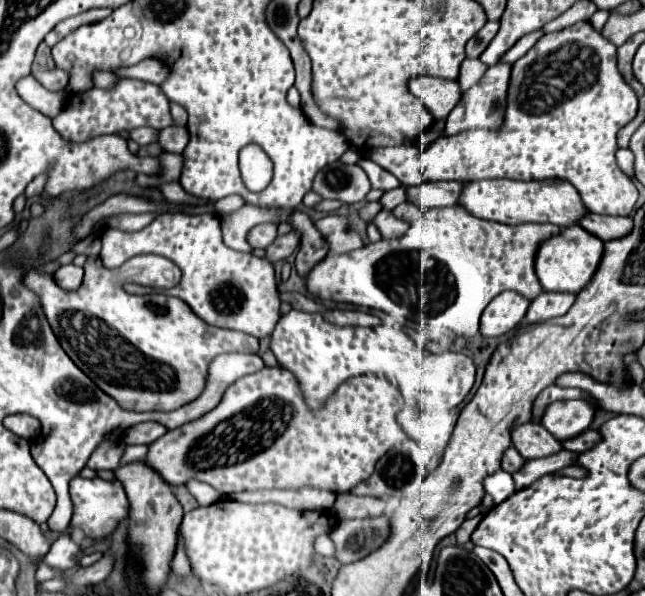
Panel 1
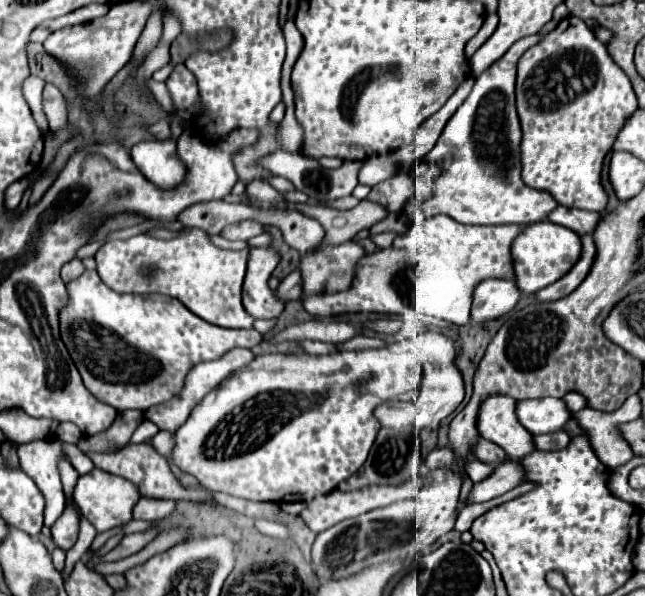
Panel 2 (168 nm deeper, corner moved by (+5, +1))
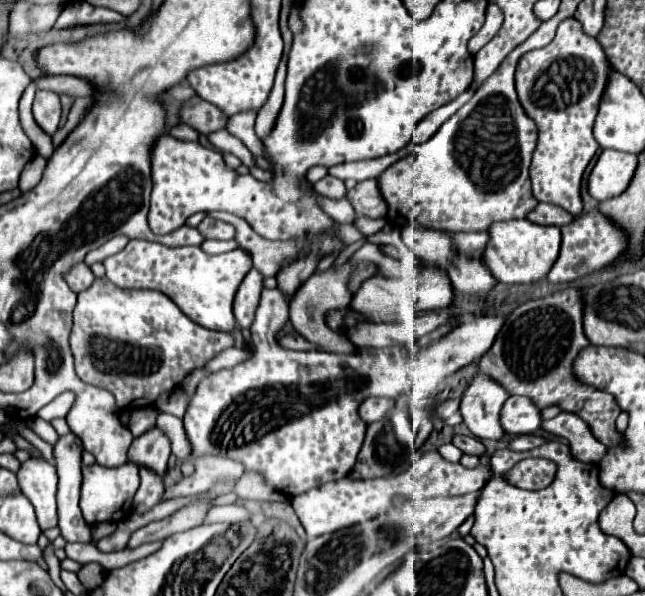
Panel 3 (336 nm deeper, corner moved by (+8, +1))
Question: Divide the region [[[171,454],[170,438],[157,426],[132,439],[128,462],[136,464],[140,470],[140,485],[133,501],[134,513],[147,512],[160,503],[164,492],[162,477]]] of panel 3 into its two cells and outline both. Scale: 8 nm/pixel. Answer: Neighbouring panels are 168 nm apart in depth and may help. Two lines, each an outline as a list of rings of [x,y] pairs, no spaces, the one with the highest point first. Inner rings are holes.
[[[155,426],[152,430],[146,430],[142,436],[132,439],[128,462],[137,467],[150,468],[163,477],[171,454],[170,438],[161,428]]]
[[[138,466],[140,470],[140,485],[135,494],[134,513],[144,513],[160,503],[164,492],[162,476],[145,466]]]

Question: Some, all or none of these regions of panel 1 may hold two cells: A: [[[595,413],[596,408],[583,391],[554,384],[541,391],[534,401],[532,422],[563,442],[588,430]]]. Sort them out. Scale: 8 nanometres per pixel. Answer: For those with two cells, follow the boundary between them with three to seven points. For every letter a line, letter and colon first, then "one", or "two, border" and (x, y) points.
A: two, border (588, 401), (582, 398), (553, 400), (540, 415), (540, 423)

